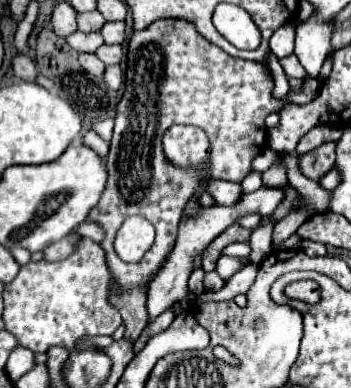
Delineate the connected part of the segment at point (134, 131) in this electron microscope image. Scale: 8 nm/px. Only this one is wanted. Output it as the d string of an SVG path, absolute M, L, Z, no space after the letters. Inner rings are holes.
M158 20L156 24L150 24L148 30L134 32L128 48L128 70L126 70L126 88L124 96L116 108L116 126L114 134L110 140L110 152L108 152L108 184L104 190L104 196L100 198L100 204L90 212L90 220L100 224L104 230L104 240L102 248L106 250L108 256L108 266L112 272L116 272L116 282L120 288L126 288L128 284L140 282L144 276L152 276L156 268L160 268L160 260L168 258L168 252L174 248L176 242L176 232L178 232L178 222L182 218L184 204L188 202L188 196L192 196L192 188L196 188L196 176L190 172L180 172L178 168L172 168L164 160L162 152L162 134L174 126L174 124L192 124L206 128L208 138L212 140L212 174L214 180L232 180L232 182L242 182L242 178L250 172L250 162L266 148L266 116L270 112L278 112L284 104L294 102L294 104L308 104L318 96L318 80L308 78L306 86L300 94L290 92L286 100L278 102L272 98L272 86L274 82L270 80L268 72L260 68L260 64L254 64L250 60L240 60L228 56L224 50L216 48L214 44L208 44L196 28L188 22L180 20ZM128 216L142 216L156 228L156 242L152 248L144 254L144 258L136 264L122 262L118 254L114 252L114 236L118 228L122 226L124 218Z

